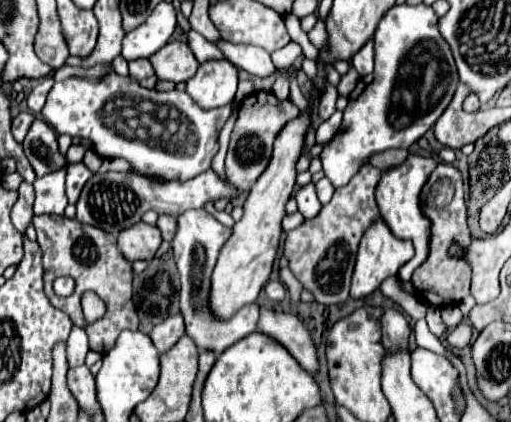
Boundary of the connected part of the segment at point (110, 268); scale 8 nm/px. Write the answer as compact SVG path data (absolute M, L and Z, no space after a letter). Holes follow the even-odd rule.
M42 214L34 216L34 226L38 232L38 242L42 248L42 262L44 262L44 290L50 302L68 312L70 320L78 326L84 326L90 338L90 350L98 354L106 354L116 344L116 338L122 330L138 330L138 314L132 302L132 264L120 254L116 246L116 238L96 226L82 224L78 220L70 220L58 214ZM58 276L70 276L76 282L74 292L68 298L58 298L54 294L54 280ZM86 290L94 290L106 302L106 316L94 324L86 324L80 296Z

